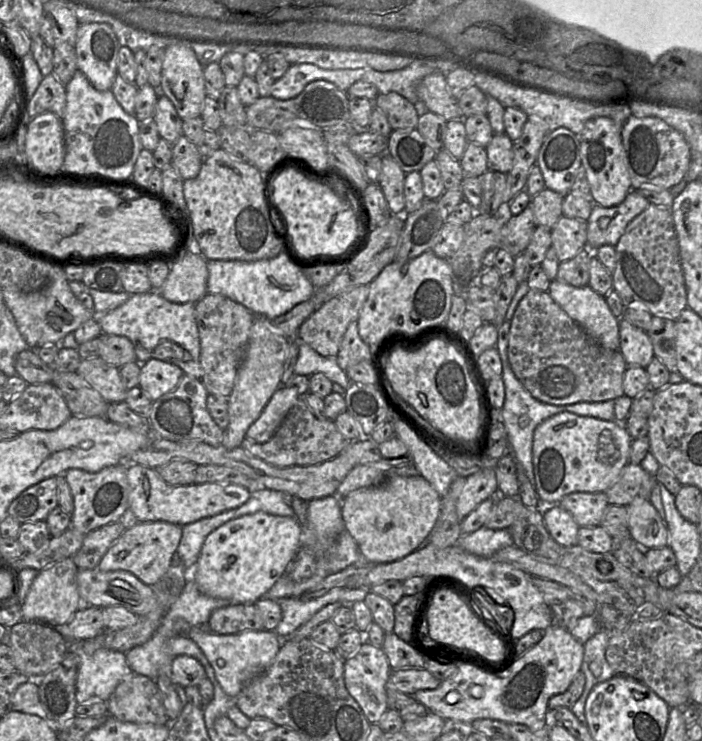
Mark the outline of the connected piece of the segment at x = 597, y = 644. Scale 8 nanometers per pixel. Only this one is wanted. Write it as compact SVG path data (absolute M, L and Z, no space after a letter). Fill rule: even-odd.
M614 626L613 630L599 630L584 643L584 656L580 671L586 678L585 687L581 697L571 708L571 711L583 724L586 724L585 703L593 687L616 676L605 658L609 639L614 634L616 634Z

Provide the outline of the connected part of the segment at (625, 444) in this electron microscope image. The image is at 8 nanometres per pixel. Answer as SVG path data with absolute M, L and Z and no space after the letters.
M562 412L559 414L556 414L546 420L544 420L541 424L539 424L536 429L534 430L533 434L533 444L532 444L532 464L533 464L533 486L535 488L535 491L541 500L543 505L554 505L558 504L562 498L564 498L566 495L574 493L574 492L606 492L610 486L620 477L624 467L629 463L629 458L630 458L630 446L632 442L632 438L626 428L624 427L624 421L607 421L607 420L602 420L594 417L589 417L589 416L579 416L570 412Z

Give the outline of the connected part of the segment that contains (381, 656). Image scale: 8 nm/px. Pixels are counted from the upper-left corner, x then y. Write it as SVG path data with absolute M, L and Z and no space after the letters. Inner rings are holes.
M367 642L344 661L346 689L359 704L371 724L378 724L384 713L388 710L386 691L391 671L392 668L382 648L376 648Z

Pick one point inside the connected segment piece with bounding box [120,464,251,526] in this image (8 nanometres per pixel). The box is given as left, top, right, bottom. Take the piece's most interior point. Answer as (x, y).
(150, 499)

